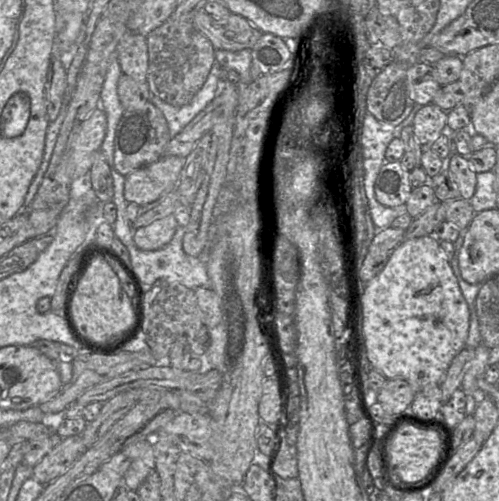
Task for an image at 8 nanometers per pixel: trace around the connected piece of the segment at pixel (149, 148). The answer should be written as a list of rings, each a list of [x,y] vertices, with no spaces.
[[[151,102],[139,105],[134,110],[124,111],[115,130],[113,168],[123,176],[165,156],[172,139],[163,113]]]

